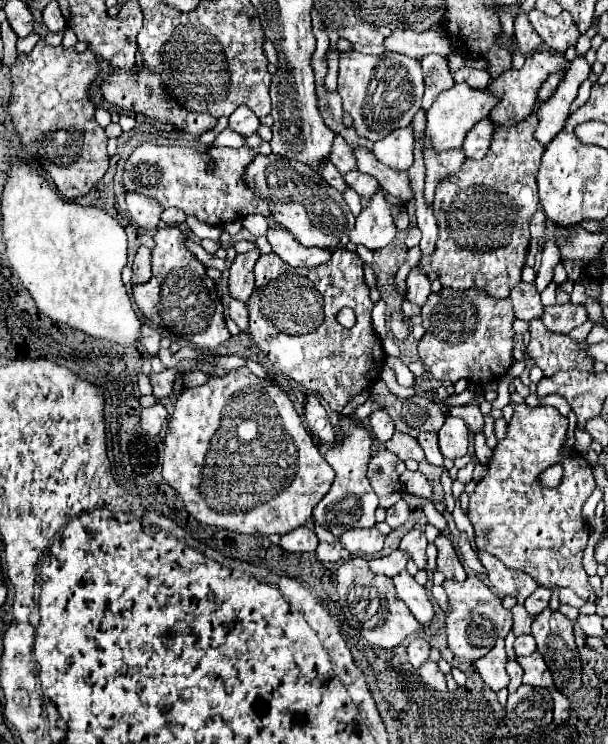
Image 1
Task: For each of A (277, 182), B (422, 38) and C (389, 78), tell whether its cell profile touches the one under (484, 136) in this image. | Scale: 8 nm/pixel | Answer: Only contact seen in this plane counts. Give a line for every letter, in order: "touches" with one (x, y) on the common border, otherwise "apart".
A: apart
B: apart
C: apart

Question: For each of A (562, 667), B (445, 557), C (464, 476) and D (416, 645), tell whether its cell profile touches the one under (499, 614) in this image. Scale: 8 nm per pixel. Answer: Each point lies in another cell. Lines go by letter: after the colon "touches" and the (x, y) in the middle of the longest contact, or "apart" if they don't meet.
A: apart
B: touches (457, 581)
C: apart
D: apart

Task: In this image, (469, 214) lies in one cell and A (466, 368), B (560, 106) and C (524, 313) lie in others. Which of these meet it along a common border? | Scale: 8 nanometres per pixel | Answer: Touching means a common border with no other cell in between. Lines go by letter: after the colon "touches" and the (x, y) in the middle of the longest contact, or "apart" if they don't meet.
A: touches (477, 290)
B: touches (537, 129)
C: touches (513, 288)

